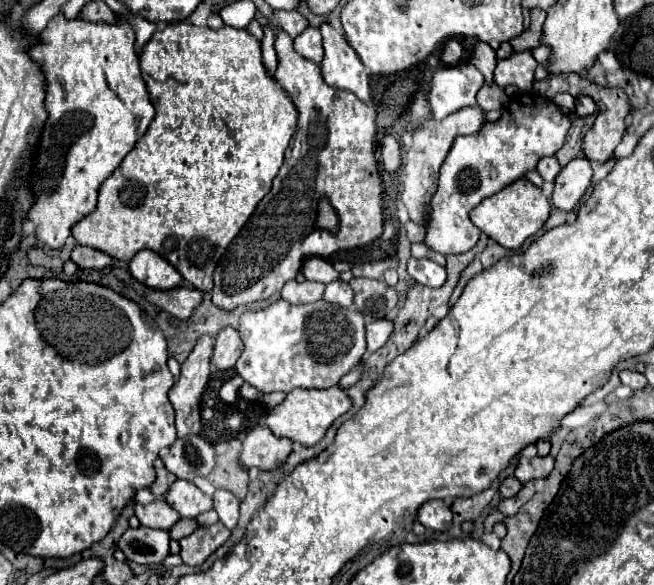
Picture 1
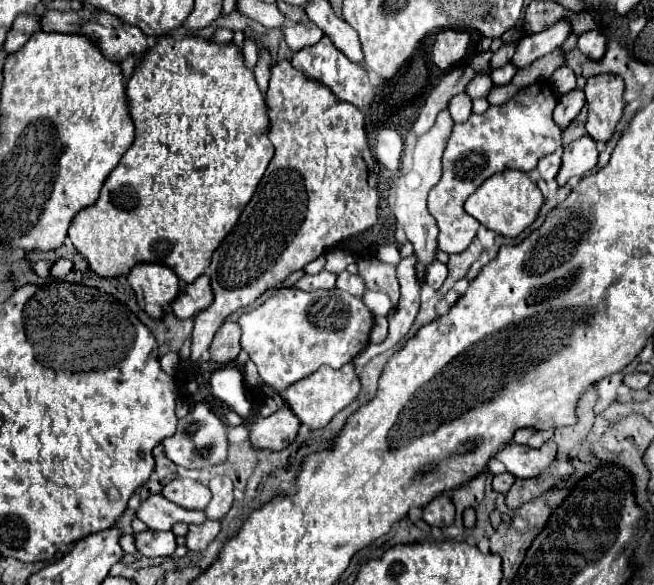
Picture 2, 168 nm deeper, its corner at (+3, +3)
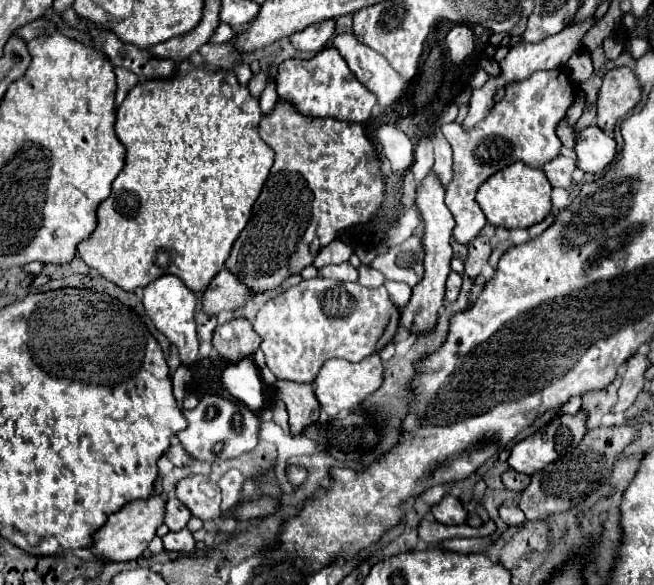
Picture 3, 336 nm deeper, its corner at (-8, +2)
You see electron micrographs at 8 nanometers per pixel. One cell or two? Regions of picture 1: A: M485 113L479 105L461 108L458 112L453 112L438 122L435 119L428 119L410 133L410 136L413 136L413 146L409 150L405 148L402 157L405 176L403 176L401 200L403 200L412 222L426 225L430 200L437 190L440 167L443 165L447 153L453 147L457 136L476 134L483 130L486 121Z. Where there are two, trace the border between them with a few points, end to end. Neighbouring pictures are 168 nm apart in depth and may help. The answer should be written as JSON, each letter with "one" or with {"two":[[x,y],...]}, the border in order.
{"A":"one"}

